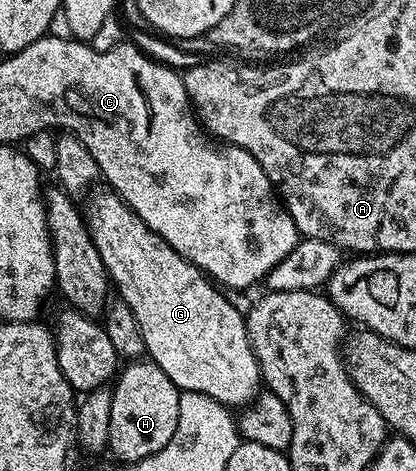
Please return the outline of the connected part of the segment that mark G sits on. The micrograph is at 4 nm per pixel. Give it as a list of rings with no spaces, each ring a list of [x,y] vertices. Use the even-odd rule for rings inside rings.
[[[112,190],[104,191],[94,191],[88,197],[89,233],[103,258],[103,266],[109,274],[112,287],[121,291],[118,292],[120,299],[131,306],[131,314],[135,314],[135,322],[139,322],[139,330],[143,330],[148,359],[157,364],[159,370],[163,370],[163,374],[167,374],[167,378],[171,378],[171,382],[182,392],[207,394],[230,410],[250,404],[256,398],[263,381],[261,368],[257,365],[249,341],[243,312],[225,297],[228,295],[200,268],[183,258],[166,240],[159,238],[159,234],[155,234],[147,222],[143,222],[143,218],[139,218],[139,214],[135,214],[127,202],[123,202],[121,196]]]

